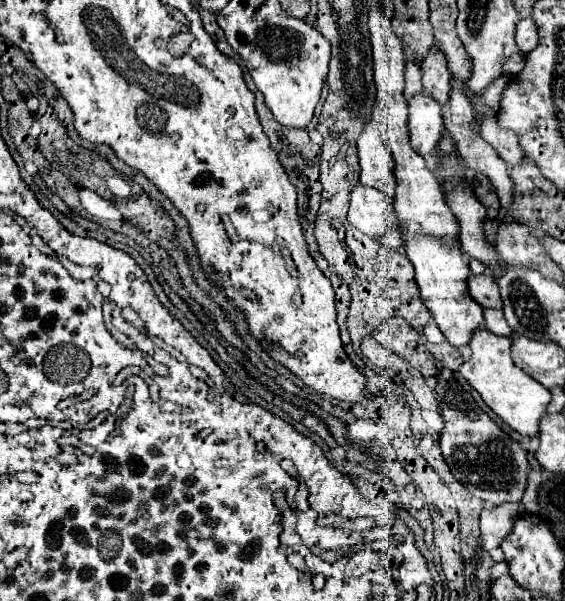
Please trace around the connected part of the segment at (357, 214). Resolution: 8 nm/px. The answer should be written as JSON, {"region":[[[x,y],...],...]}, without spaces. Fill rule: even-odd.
{"region":[[[354,187],[350,193],[348,223],[360,233],[380,239],[388,229],[388,217],[392,213],[392,201],[378,189]]]}

